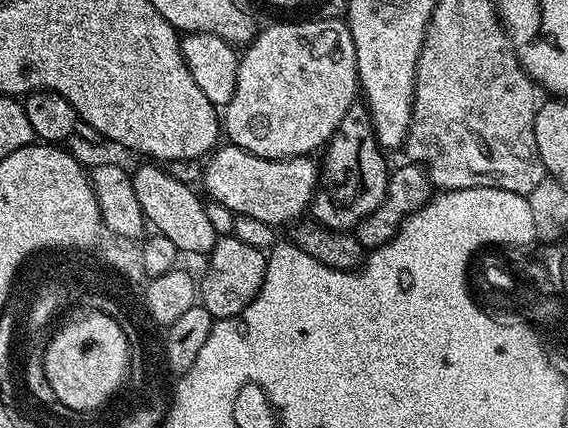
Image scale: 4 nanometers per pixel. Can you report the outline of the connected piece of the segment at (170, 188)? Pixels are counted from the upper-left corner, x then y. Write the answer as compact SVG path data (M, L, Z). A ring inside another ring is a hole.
M142 162L138 169L133 169L130 181L140 201L140 210L157 235L168 238L168 242L172 242L172 246L176 246L182 254L191 252L194 256L205 257L212 251L220 237L216 230L212 230L203 197L198 197L191 185L170 176L165 167L154 162Z

